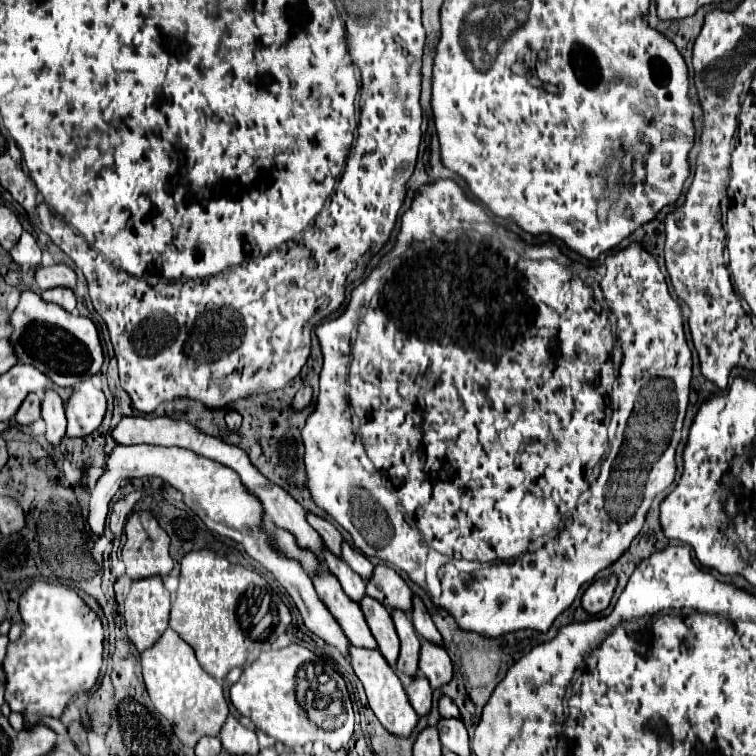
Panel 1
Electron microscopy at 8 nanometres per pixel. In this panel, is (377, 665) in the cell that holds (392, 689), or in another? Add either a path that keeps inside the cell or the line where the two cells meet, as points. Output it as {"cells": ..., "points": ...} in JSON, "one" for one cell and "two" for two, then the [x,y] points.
{"cells":"one","points":[[390,678]]}

